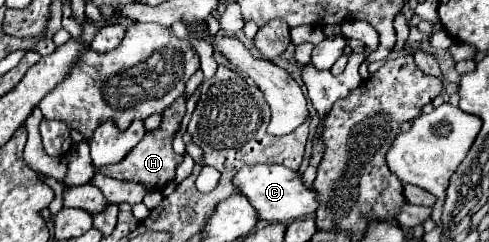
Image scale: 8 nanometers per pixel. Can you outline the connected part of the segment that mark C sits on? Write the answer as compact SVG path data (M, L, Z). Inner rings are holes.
M252 165L240 169L234 177L234 185L242 195L250 199L258 217L270 223L288 223L288 219L298 221L304 217L314 217L314 213L318 211L318 195L314 193L314 187L306 187L300 173L290 171L282 165Z

